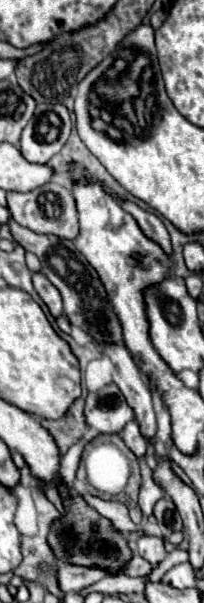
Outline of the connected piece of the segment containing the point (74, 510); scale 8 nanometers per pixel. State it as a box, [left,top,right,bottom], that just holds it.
[48,440,132,574]

